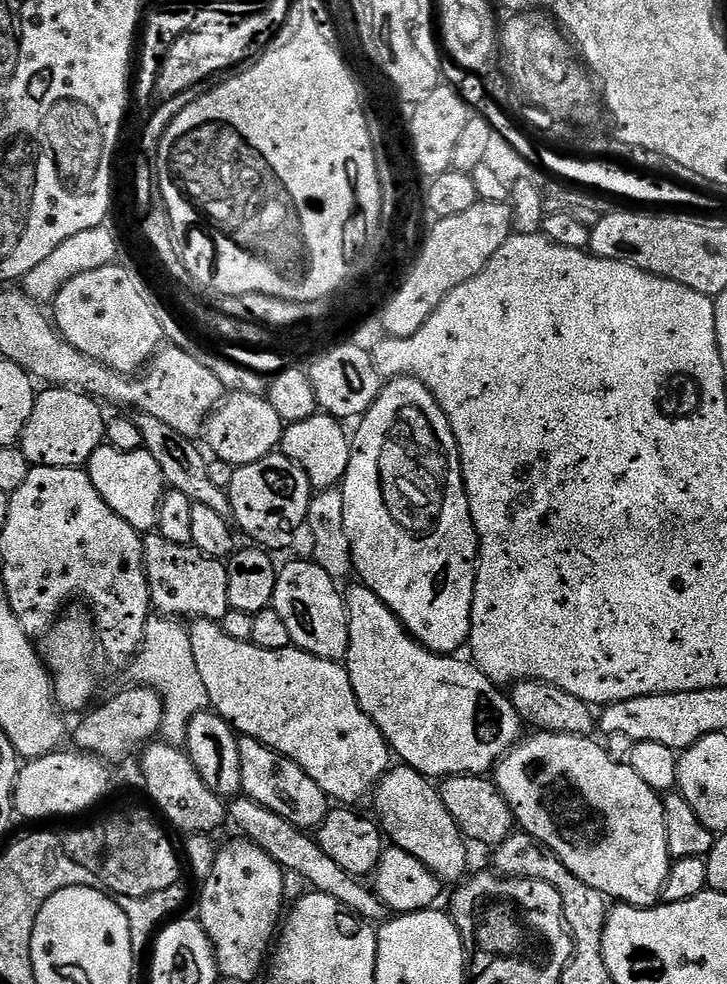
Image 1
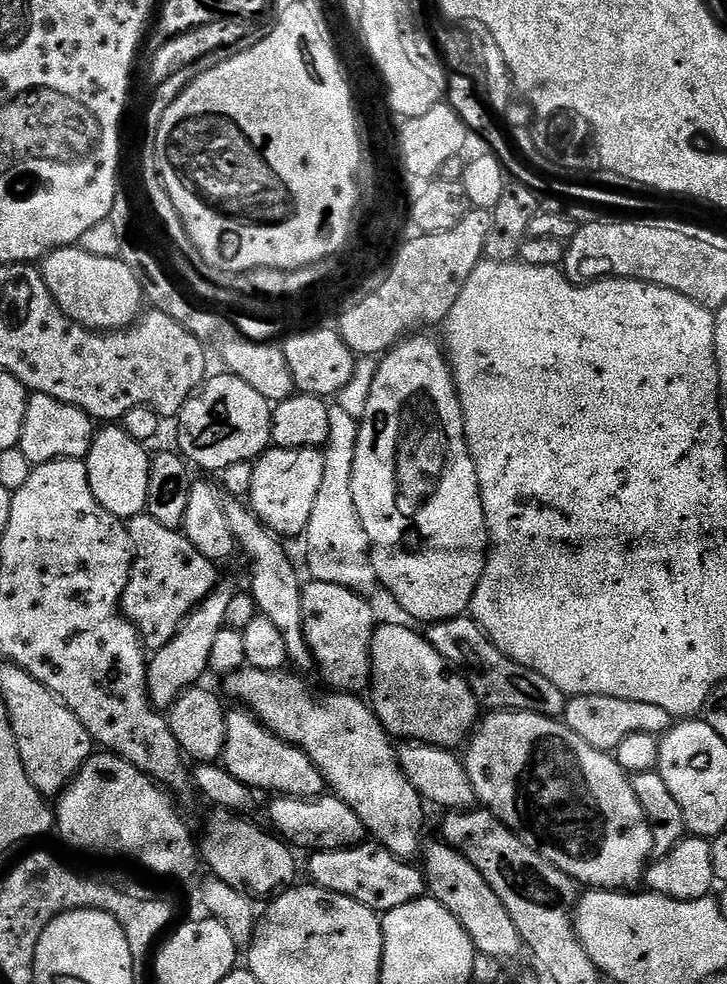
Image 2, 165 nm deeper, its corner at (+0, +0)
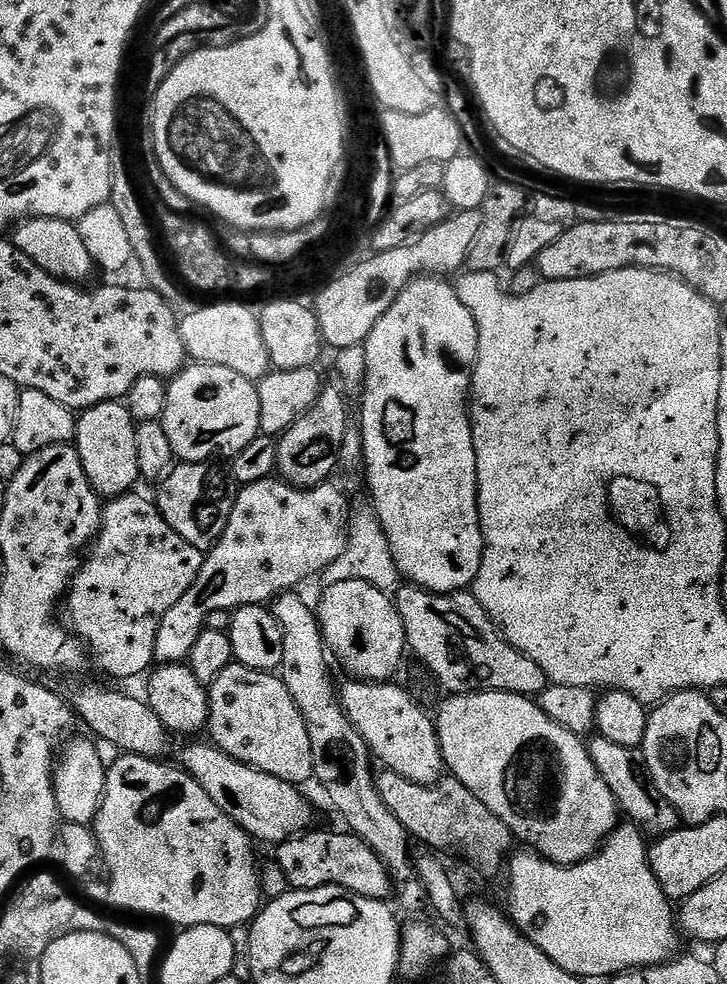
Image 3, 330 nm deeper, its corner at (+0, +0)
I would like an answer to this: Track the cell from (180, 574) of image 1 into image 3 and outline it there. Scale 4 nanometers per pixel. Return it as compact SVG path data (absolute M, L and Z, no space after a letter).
M136 495L113 496L103 505L100 531L62 604L62 620L68 631L80 639L91 663L116 680L143 677L153 667L158 626L182 594L194 586L205 557L201 549L190 546L168 525L153 501L151 504L146 497Z

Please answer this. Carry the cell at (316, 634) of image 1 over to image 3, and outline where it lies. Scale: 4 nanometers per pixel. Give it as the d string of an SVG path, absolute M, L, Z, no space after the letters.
M364 581L338 582L336 585L325 587L322 592L324 593L322 593L320 596L320 608L318 604L318 615L320 618L320 632L322 635L324 635L324 642L329 653L331 653L335 659L336 656L338 659L340 659L340 664L345 668L346 671L349 672L347 674L349 677L355 678L357 680L363 680L369 684L383 684L385 682L391 681L393 677L395 677L392 675L399 670L400 663L402 663L404 660L404 652L406 656L406 653L409 651L406 630L402 626L402 618L398 614L393 597L389 595L387 591L375 588L374 585L367 584Z

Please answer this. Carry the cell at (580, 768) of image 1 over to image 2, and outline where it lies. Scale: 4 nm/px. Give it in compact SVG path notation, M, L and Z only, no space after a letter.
M492 710L487 713L488 717L481 719L474 729L474 735L467 741L468 753L463 753L464 769L474 786L474 794L477 801L487 811L493 812L505 826L526 846L533 848L542 858L546 858L556 868L561 868L566 875L571 876L577 885L587 886L592 890L632 890L639 885L644 878L644 870L650 863L652 851L652 831L648 825L646 814L642 810L642 802L638 802L638 794L634 794L634 786L629 773L616 761L615 755L598 750L590 746L574 730L570 730L567 724L551 716L539 716L537 712L518 712L515 710Z

